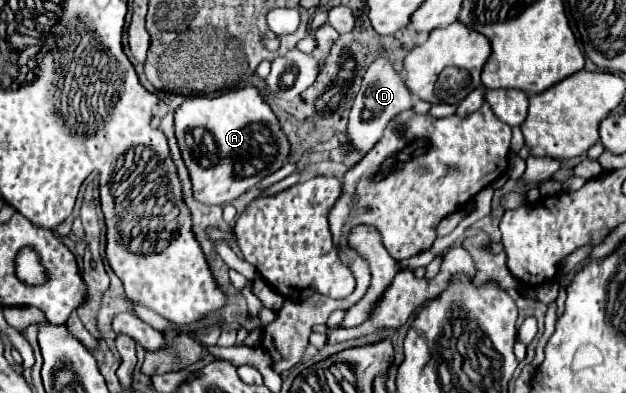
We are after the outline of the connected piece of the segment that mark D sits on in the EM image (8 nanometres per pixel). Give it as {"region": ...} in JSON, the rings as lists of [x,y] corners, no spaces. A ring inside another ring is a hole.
{"region":[[[384,57],[376,59],[364,75],[360,93],[354,99],[354,107],[350,111],[350,121],[348,121],[348,147],[368,153],[370,147],[374,147],[374,143],[382,137],[388,121],[392,117],[396,117],[398,113],[410,109],[414,105],[412,95],[404,83],[404,79],[400,77],[400,73],[392,67],[392,63]]]}

